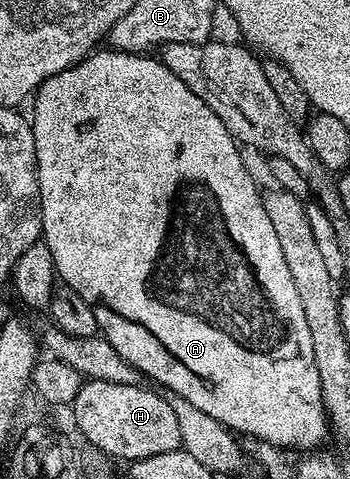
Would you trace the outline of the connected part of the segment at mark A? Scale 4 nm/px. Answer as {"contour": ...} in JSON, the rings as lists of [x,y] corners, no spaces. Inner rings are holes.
{"contour":[[[113,49],[95,50],[86,56],[74,67],[64,69],[52,77],[48,77],[42,82],[36,94],[33,96],[34,115],[32,114],[32,126],[34,129],[34,140],[36,141],[36,161],[38,162],[38,196],[42,206],[42,239],[54,257],[54,269],[57,278],[67,287],[71,287],[84,301],[88,301],[96,313],[98,330],[105,338],[110,340],[110,344],[126,361],[133,364],[140,373],[150,379],[155,379],[158,383],[163,383],[167,387],[167,392],[184,397],[196,409],[202,413],[208,413],[210,417],[216,417],[231,431],[239,436],[251,435],[252,440],[259,443],[270,443],[279,449],[295,447],[298,453],[309,453],[323,446],[326,434],[331,434],[332,427],[328,422],[326,406],[322,400],[322,390],[320,389],[320,373],[316,373],[316,353],[312,353],[312,332],[308,330],[308,320],[304,317],[304,304],[300,302],[300,292],[296,290],[296,281],[292,281],[292,272],[288,269],[287,262],[284,261],[284,252],[280,250],[280,240],[276,237],[276,229],[272,229],[272,221],[268,221],[266,204],[263,192],[258,192],[258,187],[254,184],[254,179],[250,176],[250,171],[246,168],[246,163],[242,160],[239,144],[225,128],[223,121],[201,100],[200,97],[192,93],[192,90],[180,79],[176,73],[172,73],[157,58],[149,59],[149,54],[133,55],[127,51],[115,51]]]}

